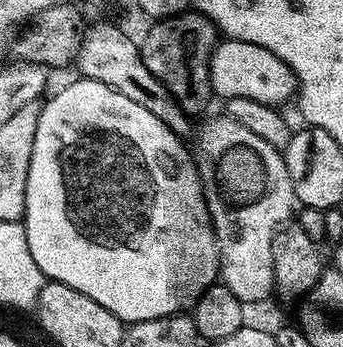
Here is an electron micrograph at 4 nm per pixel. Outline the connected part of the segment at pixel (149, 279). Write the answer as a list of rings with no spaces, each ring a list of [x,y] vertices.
[[[79,77],[78,82],[70,82],[63,90],[41,103],[42,111],[36,124],[36,140],[32,144],[32,160],[28,168],[28,184],[26,185],[26,217],[24,225],[28,236],[28,248],[32,252],[32,260],[40,268],[40,272],[51,282],[63,282],[68,288],[76,288],[76,292],[84,292],[96,304],[108,308],[124,324],[156,320],[169,314],[177,314],[193,307],[200,295],[215,285],[218,272],[218,239],[214,236],[214,226],[210,223],[210,213],[202,195],[202,182],[198,178],[198,167],[179,135],[174,134],[148,108],[136,104],[136,100],[128,100],[128,96],[120,96],[108,84],[100,84],[91,78]]]

